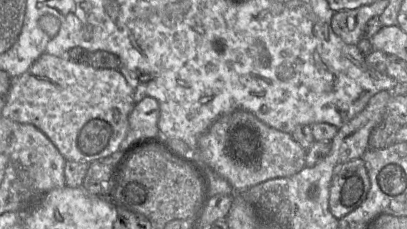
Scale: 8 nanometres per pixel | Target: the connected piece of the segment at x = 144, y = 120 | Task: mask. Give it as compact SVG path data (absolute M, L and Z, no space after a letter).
M146 96L140 102L135 104L133 110L129 114L129 129L124 145L128 145L130 142L138 138L140 138L140 140L161 140L163 136L159 134L158 119L158 101L152 97Z

